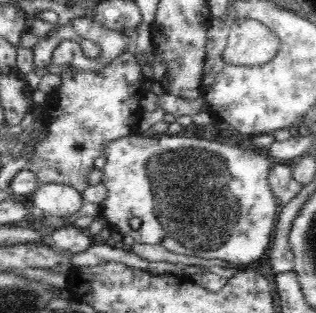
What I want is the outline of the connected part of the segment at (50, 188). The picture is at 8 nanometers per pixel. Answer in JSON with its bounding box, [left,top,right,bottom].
[32,183,84,217]

